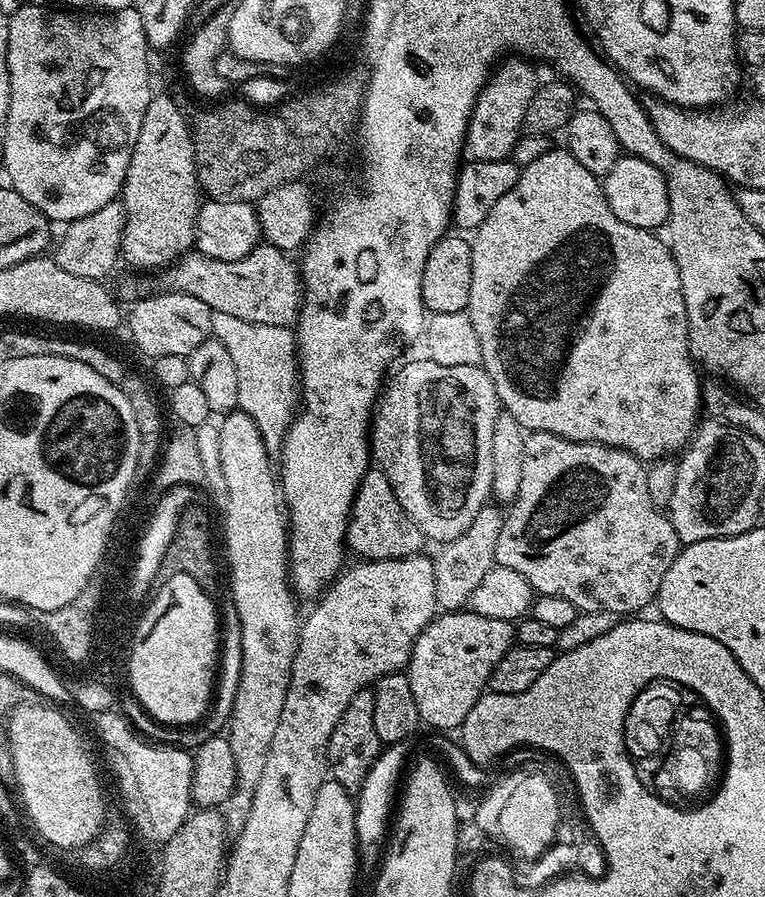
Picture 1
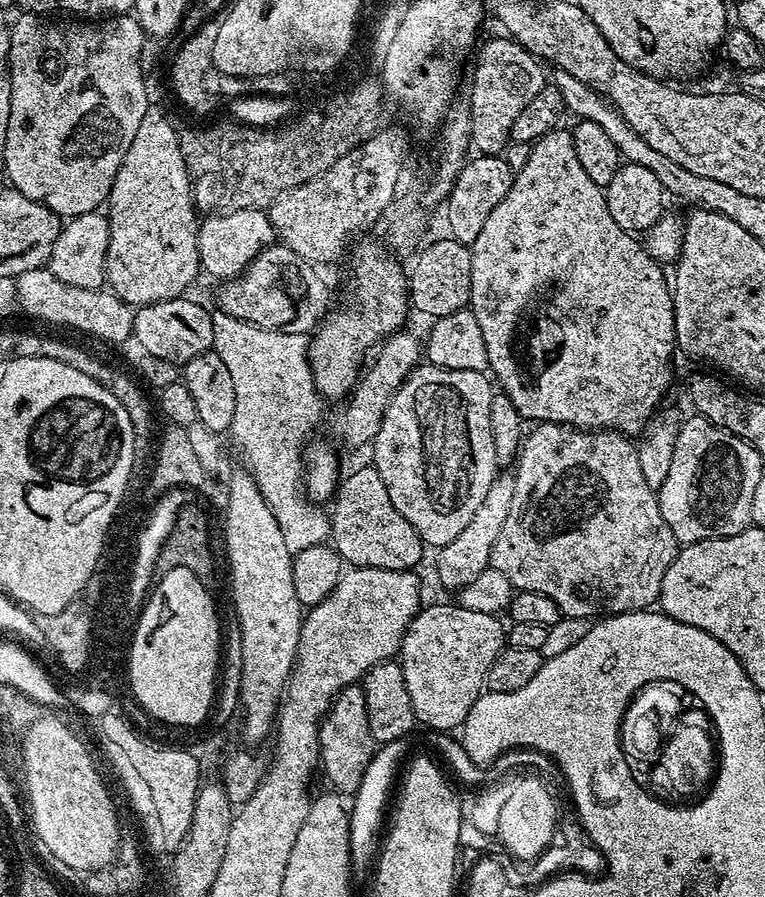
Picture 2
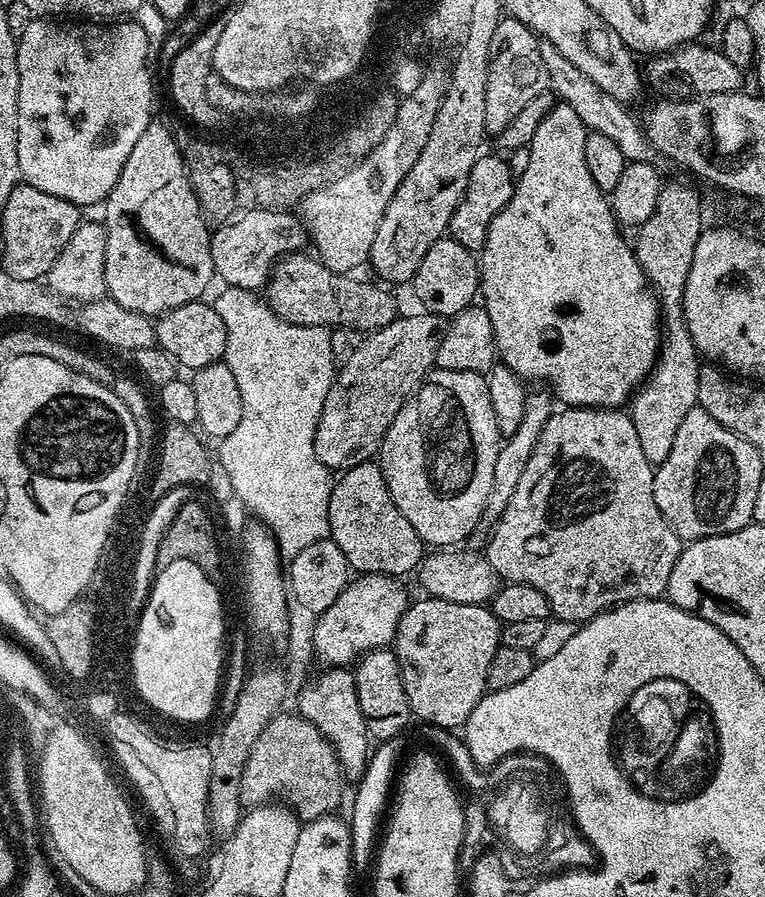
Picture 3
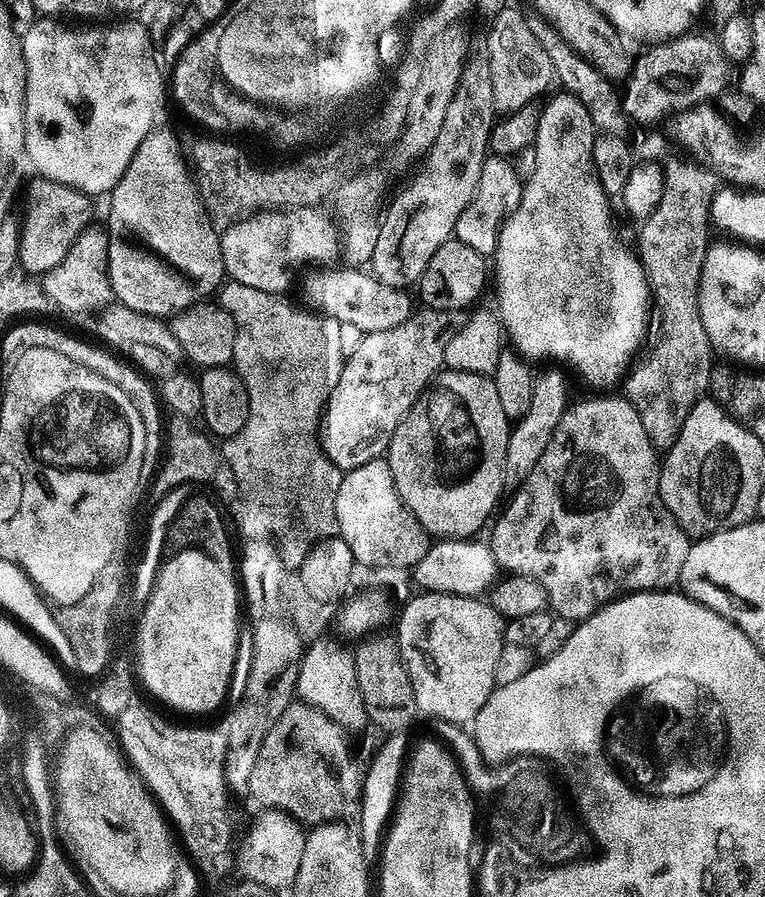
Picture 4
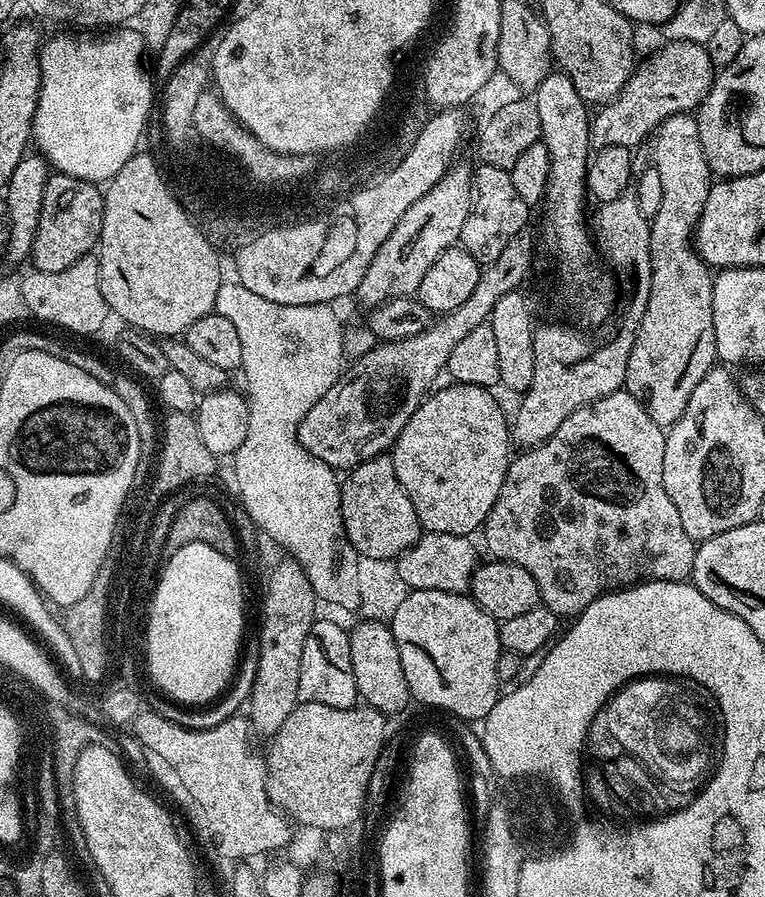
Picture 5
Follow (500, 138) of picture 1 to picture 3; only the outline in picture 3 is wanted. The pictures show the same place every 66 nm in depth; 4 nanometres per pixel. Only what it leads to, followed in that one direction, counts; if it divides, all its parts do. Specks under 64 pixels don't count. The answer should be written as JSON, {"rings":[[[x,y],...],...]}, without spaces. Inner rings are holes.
{"rings":[[[511,18],[501,19],[494,30],[494,38],[490,38],[492,55],[488,58],[488,73],[486,74],[486,126],[485,133],[498,134],[508,126],[511,120],[538,94],[549,91],[547,66],[543,62],[543,55],[539,52],[539,39],[520,21]]]}

